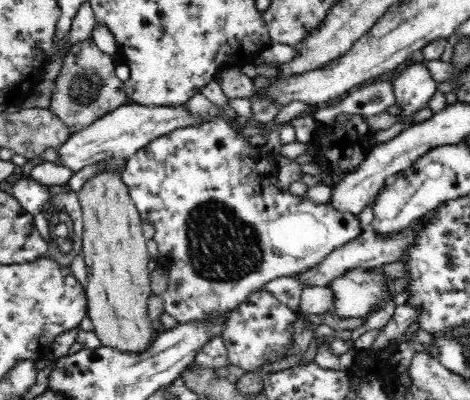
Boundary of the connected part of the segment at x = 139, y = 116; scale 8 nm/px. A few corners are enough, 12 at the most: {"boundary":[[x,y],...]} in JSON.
{"boundary":[[125,103],[56,148],[78,172],[202,123],[183,105]]}

